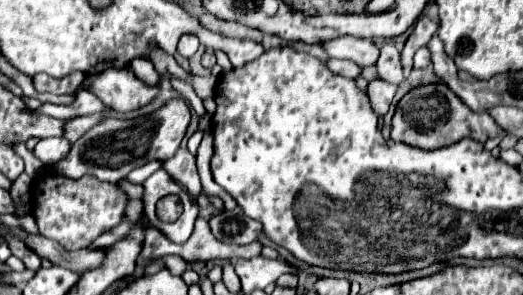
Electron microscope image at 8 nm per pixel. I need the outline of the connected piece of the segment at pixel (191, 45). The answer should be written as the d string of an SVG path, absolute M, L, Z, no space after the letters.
M184 34L182 38L180 38L180 42L178 42L178 52L184 56L184 58L190 58L190 56L194 56L196 54L196 50L198 50L198 38L194 36L194 34Z

